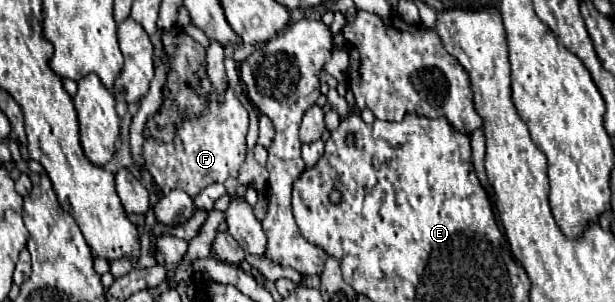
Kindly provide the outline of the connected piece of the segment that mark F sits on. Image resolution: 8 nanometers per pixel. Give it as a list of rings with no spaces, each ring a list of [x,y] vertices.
[[[205,68],[199,70],[199,94],[207,100],[207,110],[199,118],[187,120],[183,126],[177,128],[175,142],[161,144],[153,138],[145,140],[145,166],[149,174],[153,176],[153,182],[161,190],[161,194],[167,194],[175,188],[187,192],[191,198],[195,198],[203,188],[215,182],[225,182],[227,178],[237,178],[239,166],[245,160],[245,136],[249,126],[249,114],[241,100],[233,94],[229,88],[225,94],[215,94],[213,86],[207,78]]]

